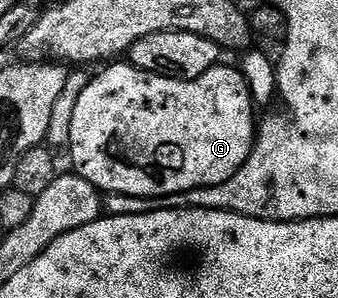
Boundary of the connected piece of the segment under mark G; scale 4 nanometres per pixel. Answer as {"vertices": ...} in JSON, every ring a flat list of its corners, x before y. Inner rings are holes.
{"vertices":[[115,61,104,66,102,68,104,71,91,78,89,85,85,85,85,93,81,93,81,98,77,100,77,105,73,108,73,129,69,129,69,137,71,138,69,152,71,151,71,163,75,166,72,167,74,174,79,175,85,181,89,181,101,193,141,197,145,201,151,201,151,199,163,201,168,195,184,195,186,191,202,191,204,187,216,187,225,181,229,181,229,177,233,177,233,173,237,173,237,169,241,169,241,165,245,165,249,153,255,148,255,136,257,134,255,110,257,110,257,104,251,97,251,90,245,81,242,70,238,66,223,66,217,65,213,69,209,69,209,73,205,73,196,79,161,77,137,69,127,61]]}

